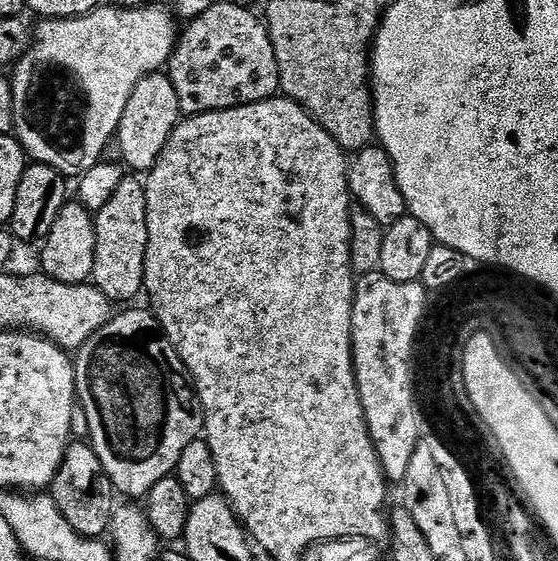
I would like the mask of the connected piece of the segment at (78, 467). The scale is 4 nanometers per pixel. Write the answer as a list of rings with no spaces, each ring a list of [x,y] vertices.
[[[72,443],[66,448],[62,465],[56,471],[54,482],[48,487],[49,496],[54,498],[60,515],[68,519],[68,527],[85,537],[102,539],[110,532],[110,520],[116,508],[116,490],[104,471],[93,445]]]

